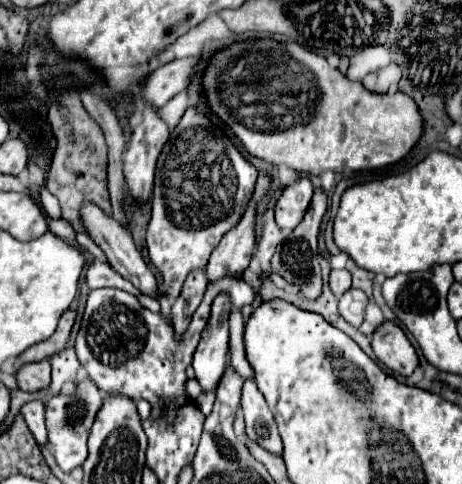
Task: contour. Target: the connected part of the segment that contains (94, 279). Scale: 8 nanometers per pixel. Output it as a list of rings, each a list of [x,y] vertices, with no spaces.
[[[92,260],[86,272],[86,284],[88,288],[120,288],[130,294],[140,294],[128,280],[124,280],[118,272],[114,272],[108,264],[102,264],[98,260]]]

